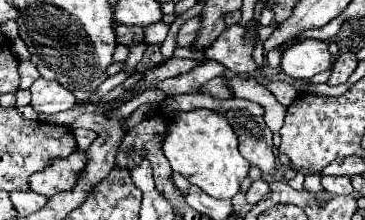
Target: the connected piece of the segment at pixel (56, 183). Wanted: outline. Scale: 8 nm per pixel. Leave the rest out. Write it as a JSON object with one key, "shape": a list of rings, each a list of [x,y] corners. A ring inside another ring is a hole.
{"shape":[[[75,150],[67,160],[55,160],[51,168],[37,172],[29,178],[29,188],[45,198],[51,198],[59,192],[73,190],[77,172],[85,168],[85,156],[81,150]]]}

